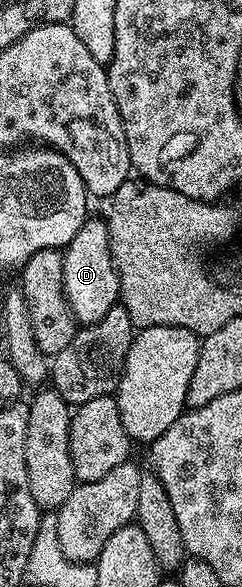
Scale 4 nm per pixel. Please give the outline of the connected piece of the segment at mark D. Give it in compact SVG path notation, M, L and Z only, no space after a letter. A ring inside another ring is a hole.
M87 218L82 228L76 230L76 238L72 238L72 242L68 242L62 252L62 277L66 301L79 325L100 322L100 318L104 318L104 314L108 314L108 310L112 310L119 303L120 278L110 253L105 219Z

